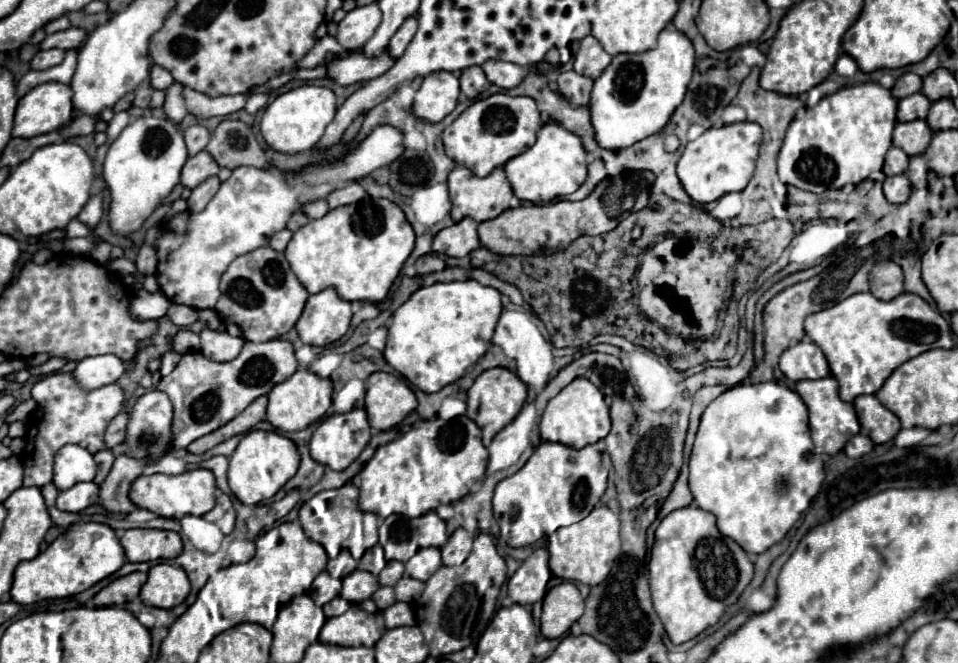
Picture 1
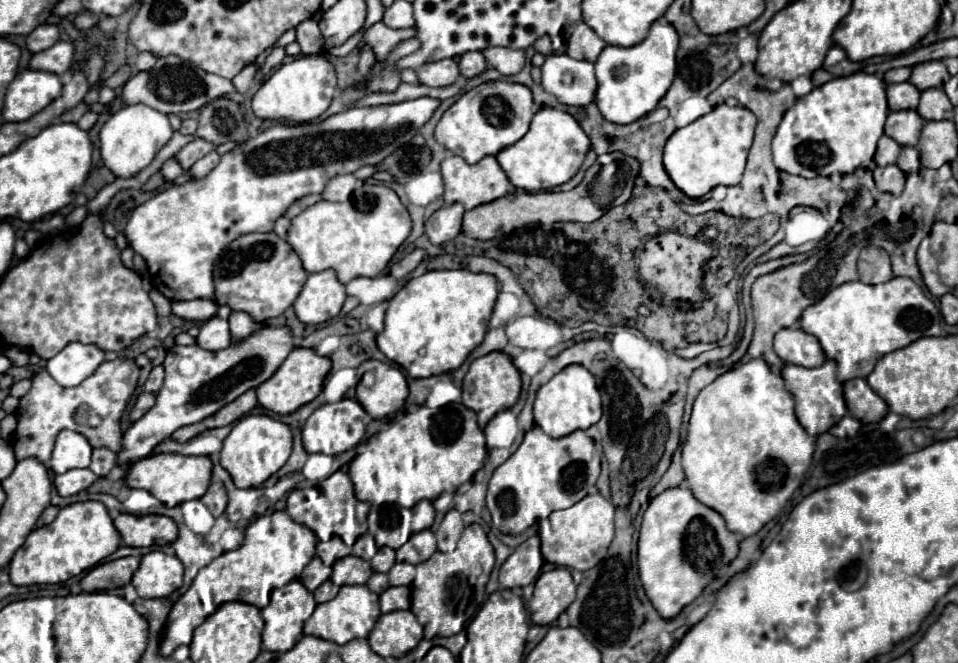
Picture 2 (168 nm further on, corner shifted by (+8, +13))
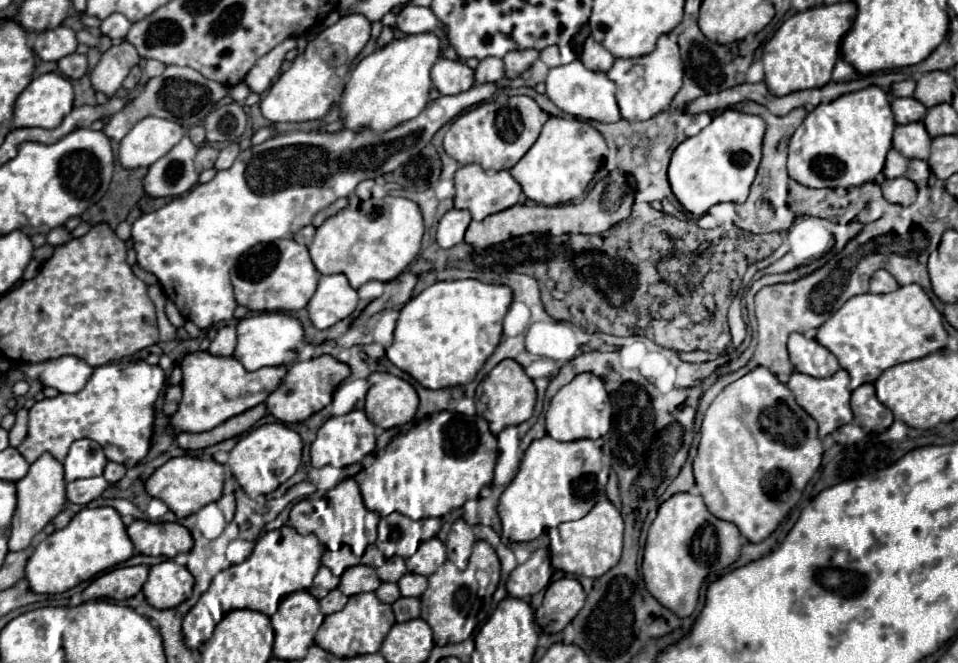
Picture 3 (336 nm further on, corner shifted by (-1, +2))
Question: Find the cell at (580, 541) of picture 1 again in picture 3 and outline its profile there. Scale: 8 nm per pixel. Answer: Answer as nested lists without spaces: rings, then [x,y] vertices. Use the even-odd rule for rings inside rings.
[[[607,499],[599,501],[583,519],[561,523],[547,531],[550,538],[550,561],[553,569],[597,579],[619,563],[623,547],[623,519]]]

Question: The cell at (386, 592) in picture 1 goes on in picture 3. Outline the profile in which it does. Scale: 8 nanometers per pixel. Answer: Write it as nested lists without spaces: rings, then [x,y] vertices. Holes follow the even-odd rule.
[[[381,583],[381,587],[375,591],[375,595],[377,595],[383,603],[395,603],[395,601],[401,597],[397,583]]]

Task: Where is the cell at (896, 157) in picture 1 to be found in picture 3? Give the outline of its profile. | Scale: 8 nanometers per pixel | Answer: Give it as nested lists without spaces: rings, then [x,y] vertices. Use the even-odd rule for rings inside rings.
[[[891,149],[889,155],[887,155],[887,161],[885,161],[885,169],[883,169],[883,173],[885,173],[887,179],[895,179],[895,177],[905,175],[907,167],[909,167],[909,159],[903,157],[897,149]]]

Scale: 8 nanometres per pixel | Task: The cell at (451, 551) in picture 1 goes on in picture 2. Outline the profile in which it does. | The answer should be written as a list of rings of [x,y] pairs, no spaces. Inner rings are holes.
[[[450,510],[440,528],[436,530],[436,540],[438,540],[438,550],[440,552],[452,552],[458,544],[458,538],[464,530],[464,524],[462,524],[462,514],[458,510]]]

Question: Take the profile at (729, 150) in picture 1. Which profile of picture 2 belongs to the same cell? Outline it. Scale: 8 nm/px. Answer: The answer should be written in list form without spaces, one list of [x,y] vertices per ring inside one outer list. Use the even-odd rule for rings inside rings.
[[[718,104],[692,124],[678,128],[664,146],[664,168],[670,180],[688,198],[702,198],[716,186],[736,186],[742,180],[746,156],[752,146],[756,116],[744,106]]]

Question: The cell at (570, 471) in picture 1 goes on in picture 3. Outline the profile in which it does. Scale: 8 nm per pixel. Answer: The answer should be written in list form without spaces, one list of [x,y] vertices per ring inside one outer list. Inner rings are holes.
[[[549,435],[533,441],[525,451],[519,473],[499,499],[497,511],[503,523],[503,537],[509,541],[533,541],[563,521],[585,517],[603,499],[607,475],[609,467],[601,459],[599,441],[579,439],[561,443]]]

